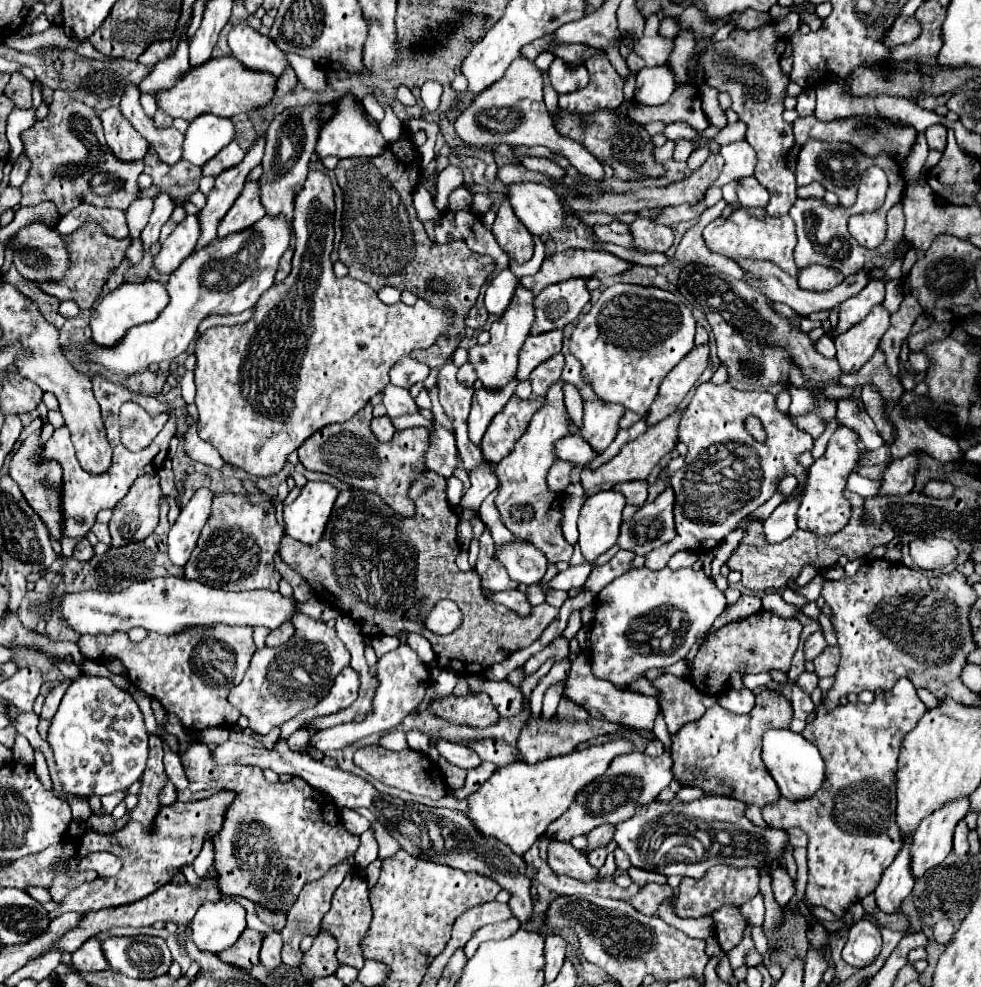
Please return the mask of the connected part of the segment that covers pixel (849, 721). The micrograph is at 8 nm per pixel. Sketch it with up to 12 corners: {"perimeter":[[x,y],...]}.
{"perimeter":[[901,678],[803,736],[823,788],[763,808],[809,836],[807,900],[835,916],[903,846],[901,740],[925,714]]}

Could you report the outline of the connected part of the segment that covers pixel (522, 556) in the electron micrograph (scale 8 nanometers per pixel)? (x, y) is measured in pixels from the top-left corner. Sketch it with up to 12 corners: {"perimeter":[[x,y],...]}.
{"perimeter":[[525,538],[495,546],[493,558],[513,580],[533,584],[549,564]]}

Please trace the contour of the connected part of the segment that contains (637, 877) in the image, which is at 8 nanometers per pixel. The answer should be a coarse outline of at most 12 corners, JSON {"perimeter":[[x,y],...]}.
{"perimeter":[[631,866],[627,874],[639,886],[667,884],[667,876]]}

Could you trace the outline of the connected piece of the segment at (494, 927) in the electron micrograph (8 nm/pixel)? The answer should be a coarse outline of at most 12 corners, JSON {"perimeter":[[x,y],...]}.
{"perimeter":[[519,920],[479,928],[465,944],[467,958],[475,954],[481,942],[509,938],[519,928]]}

